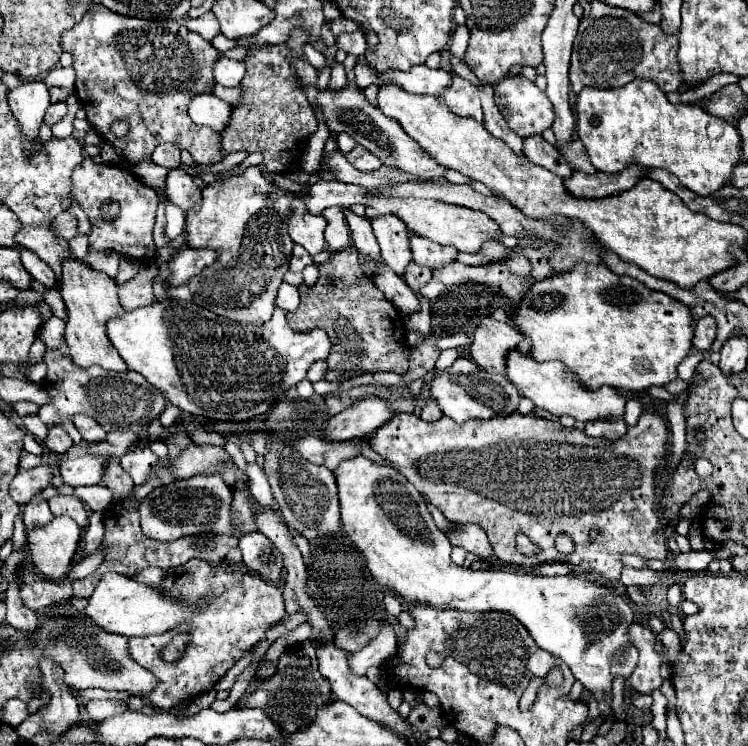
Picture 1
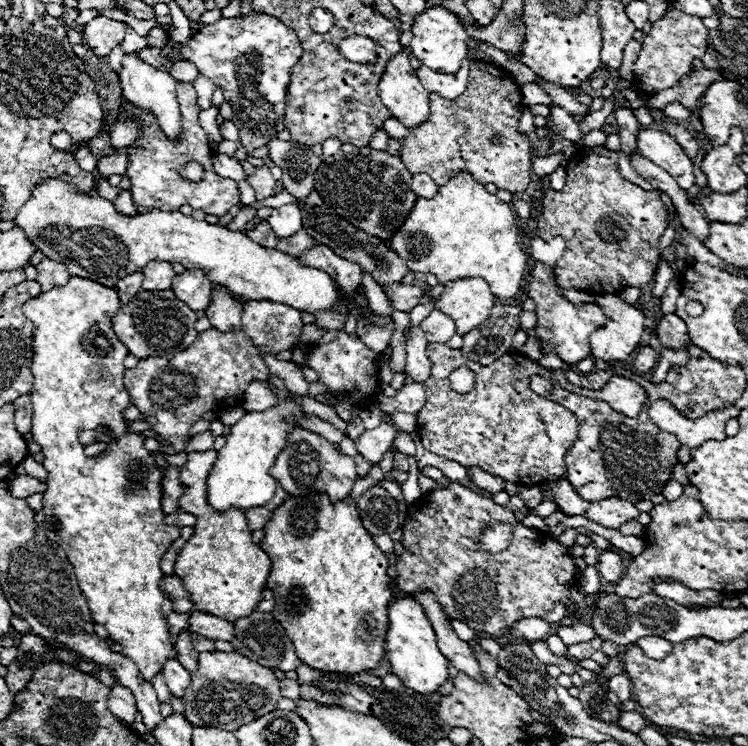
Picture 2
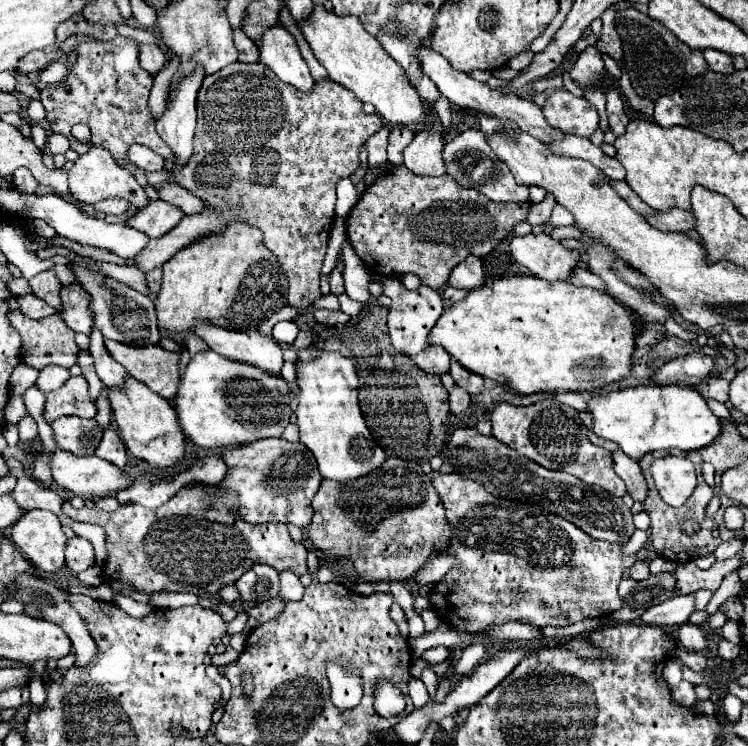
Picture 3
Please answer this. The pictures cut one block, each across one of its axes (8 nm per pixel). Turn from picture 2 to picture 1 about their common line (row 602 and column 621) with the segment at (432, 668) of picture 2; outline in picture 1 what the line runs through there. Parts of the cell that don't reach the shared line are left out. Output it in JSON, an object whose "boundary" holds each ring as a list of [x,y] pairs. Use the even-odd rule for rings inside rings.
{"boundary":[[[512,350],[506,360],[508,366],[508,380],[518,388],[518,392],[534,402],[534,406],[544,408],[556,416],[572,416],[580,422],[592,422],[592,420],[620,420],[624,416],[626,396],[620,394],[616,388],[602,386],[598,390],[580,390],[576,380],[566,374],[564,364],[560,362],[536,362],[528,354],[518,354],[518,350]]]}

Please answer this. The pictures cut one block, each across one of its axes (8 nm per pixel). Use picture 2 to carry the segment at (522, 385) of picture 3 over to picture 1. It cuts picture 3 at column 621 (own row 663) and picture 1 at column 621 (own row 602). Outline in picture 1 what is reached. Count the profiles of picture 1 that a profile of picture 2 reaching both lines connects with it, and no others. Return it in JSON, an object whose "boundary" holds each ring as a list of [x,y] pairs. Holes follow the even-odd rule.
{"boundary":[[[578,262],[572,270],[534,282],[512,312],[514,328],[530,338],[530,356],[536,362],[558,360],[576,374],[578,384],[590,390],[612,386],[618,390],[642,392],[650,386],[666,386],[676,380],[678,364],[692,348],[690,308],[664,292],[646,288],[630,276],[614,274],[608,266]]]}

